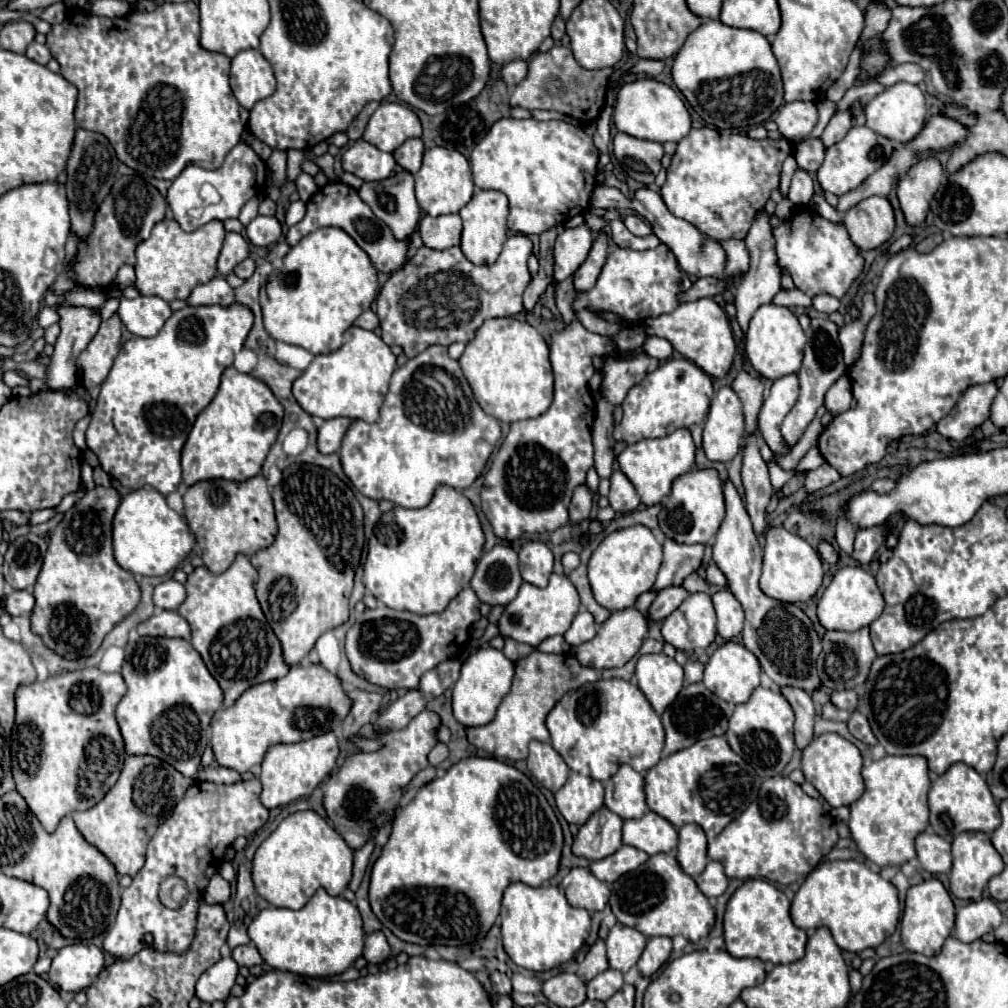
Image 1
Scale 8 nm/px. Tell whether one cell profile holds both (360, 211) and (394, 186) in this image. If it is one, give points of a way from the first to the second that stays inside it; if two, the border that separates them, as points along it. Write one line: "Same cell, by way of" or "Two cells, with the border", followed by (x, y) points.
Two cells, with the border (358, 191), (361, 199), (369, 204), (373, 213), (393, 232), (393, 237), (400, 242), (408, 241)

